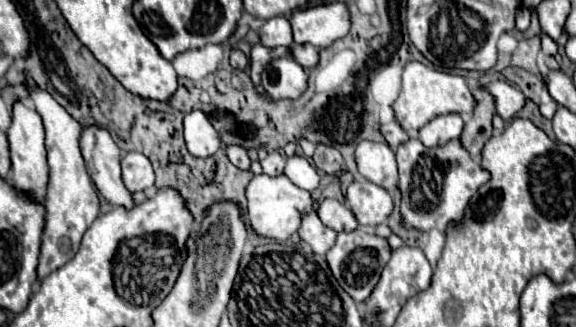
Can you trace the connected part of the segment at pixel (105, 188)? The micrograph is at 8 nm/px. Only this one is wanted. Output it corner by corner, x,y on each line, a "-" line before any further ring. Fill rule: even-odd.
85,125
81,127
79,147
85,159
87,171
93,183
97,185
99,193
111,205
131,207
133,203
131,193
121,181
121,167
119,167
121,151
111,139
111,133
97,125

